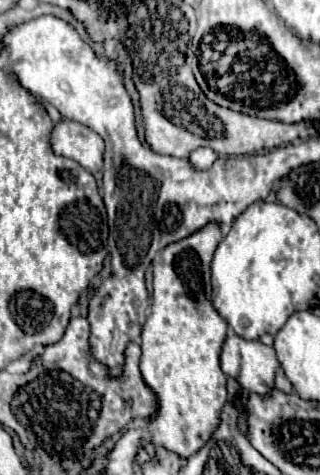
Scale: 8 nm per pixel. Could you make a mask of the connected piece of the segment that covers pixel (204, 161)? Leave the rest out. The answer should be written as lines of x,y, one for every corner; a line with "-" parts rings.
197,148
189,156
189,162
195,170
207,170
215,160
217,160
217,154
211,148

